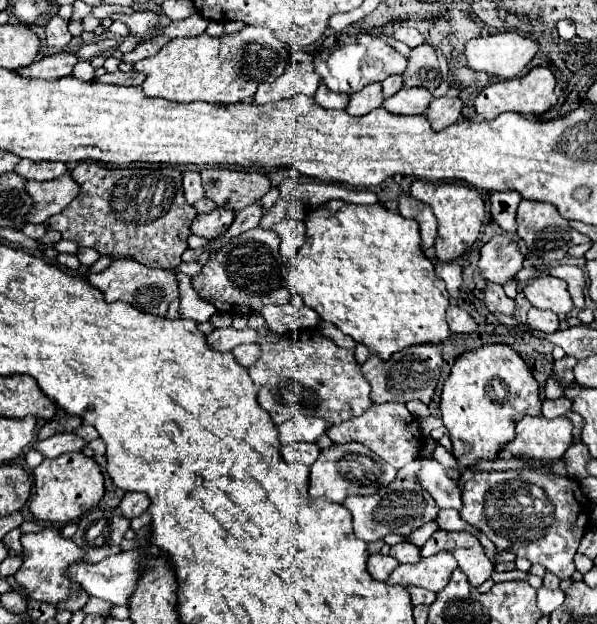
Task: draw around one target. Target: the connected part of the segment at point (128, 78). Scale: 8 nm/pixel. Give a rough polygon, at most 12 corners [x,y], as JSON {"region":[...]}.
{"region":[[139,72],[103,74],[97,82],[119,86],[141,86],[145,74]]}

